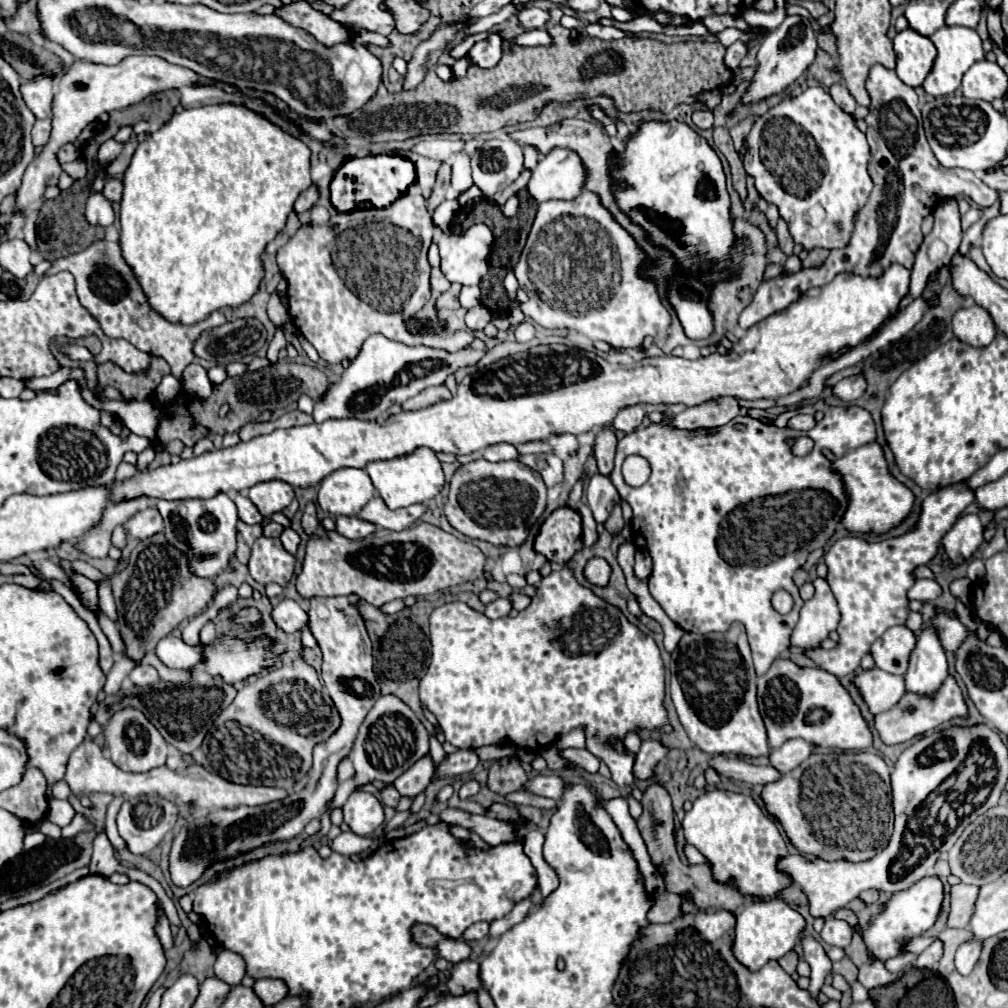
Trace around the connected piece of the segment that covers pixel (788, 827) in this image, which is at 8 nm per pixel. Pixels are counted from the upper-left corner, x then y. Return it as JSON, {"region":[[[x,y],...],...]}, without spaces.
{"region":[[[874,752],[812,754],[780,780],[766,784],[762,800],[800,854],[862,862],[884,850],[892,836],[890,768]]]}

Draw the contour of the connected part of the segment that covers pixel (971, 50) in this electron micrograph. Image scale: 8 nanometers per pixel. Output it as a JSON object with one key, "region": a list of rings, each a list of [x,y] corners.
{"region":[[[942,26],[938,28],[930,40],[934,42],[934,46],[938,48],[938,56],[932,64],[932,70],[928,72],[922,88],[926,90],[926,94],[930,96],[948,96],[952,92],[958,90],[960,80],[964,76],[964,72],[978,60],[984,60],[984,50],[982,50],[982,40],[976,34],[976,30],[966,28],[966,26]]]}

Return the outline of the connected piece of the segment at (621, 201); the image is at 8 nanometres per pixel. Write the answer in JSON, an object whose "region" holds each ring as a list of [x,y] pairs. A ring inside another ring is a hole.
{"region":[[[648,122],[648,124],[642,124],[638,128],[638,134],[632,134],[628,144],[624,146],[624,150],[616,152],[616,154],[622,158],[622,166],[618,166],[614,170],[614,178],[622,180],[626,184],[624,188],[616,190],[618,206],[636,224],[646,228],[646,232],[650,234],[650,238],[656,246],[672,250],[672,254],[678,258],[678,268],[696,272],[696,278],[698,278],[698,268],[694,268],[694,266],[710,268],[710,262],[720,264],[720,268],[731,266],[730,246],[734,244],[736,236],[730,228],[732,226],[730,224],[730,202],[728,202],[728,192],[726,192],[726,184],[724,184],[726,178],[722,172],[720,158],[716,156],[716,152],[710,148],[710,144],[700,134],[696,134],[686,124],[678,124],[678,122]],[[702,182],[710,182],[714,186],[714,190],[708,198],[702,198],[698,194],[698,186]],[[660,216],[674,220],[679,224],[680,229],[672,230],[672,228],[676,228],[676,224],[668,222]]]}

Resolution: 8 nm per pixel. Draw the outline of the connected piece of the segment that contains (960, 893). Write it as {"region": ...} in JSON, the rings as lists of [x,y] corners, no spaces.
{"region":[[[954,884],[950,888],[950,914],[946,926],[950,928],[966,928],[974,910],[974,902],[978,898],[978,888],[968,884]]]}

